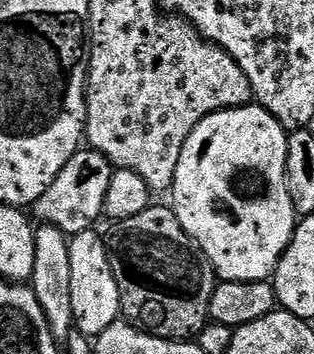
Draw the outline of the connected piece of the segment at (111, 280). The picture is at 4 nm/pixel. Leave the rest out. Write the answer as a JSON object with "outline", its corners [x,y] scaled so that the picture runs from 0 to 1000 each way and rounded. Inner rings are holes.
{"outline":[[[293,647],[283,653],[261,653],[242,664],[223,667],[220,675],[220,751],[223,788],[232,791],[232,895],[239,898],[236,932],[280,952],[312,952],[322,941],[334,941],[334,929],[347,929],[363,912],[382,910],[385,901],[385,850],[379,847],[379,819],[373,816],[373,782],[360,782],[360,760],[347,749],[347,715],[341,712],[338,672],[322,661],[312,664],[312,650]]]}

